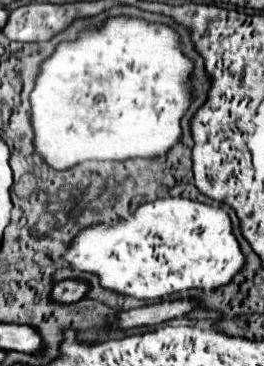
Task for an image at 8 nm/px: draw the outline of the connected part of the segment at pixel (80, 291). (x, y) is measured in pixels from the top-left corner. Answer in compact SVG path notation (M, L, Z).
M65 279L65 281L57 281L53 285L51 297L59 303L77 303L79 299L83 299L89 293L89 283L81 281L81 279Z

